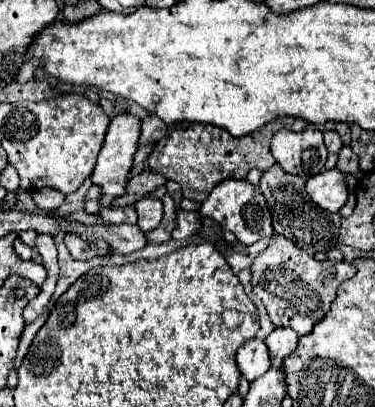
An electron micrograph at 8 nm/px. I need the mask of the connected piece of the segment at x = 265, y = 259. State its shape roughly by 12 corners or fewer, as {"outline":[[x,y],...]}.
{"outline":[[287,238],[251,262],[275,328],[305,336],[355,266],[319,262]]}

